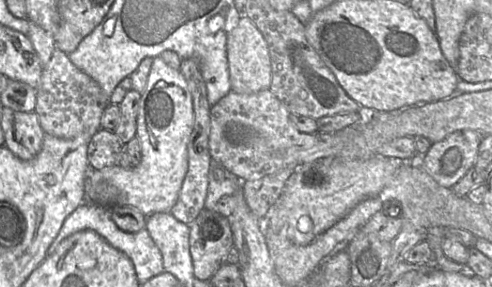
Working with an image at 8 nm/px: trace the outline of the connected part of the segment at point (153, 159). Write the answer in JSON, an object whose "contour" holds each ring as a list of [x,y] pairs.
{"contour":[[[161,57],[153,58],[147,85],[141,94],[137,115],[136,137],[141,145],[141,162],[138,166],[129,168],[123,168],[118,164],[101,170],[90,168],[86,179],[86,202],[102,207],[134,207],[146,217],[154,213],[170,213],[178,200],[188,170],[188,142],[193,126],[193,98],[185,77],[179,70],[166,64]]]}

